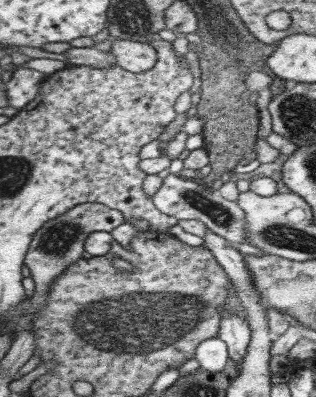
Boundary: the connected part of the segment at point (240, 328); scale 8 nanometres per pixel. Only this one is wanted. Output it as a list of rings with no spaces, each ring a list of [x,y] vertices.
[[[235,313],[230,317],[221,317],[218,338],[224,341],[228,347],[228,357],[231,357],[239,367],[243,363],[243,357],[247,355],[247,347],[251,341],[251,328],[249,323],[237,317]]]

